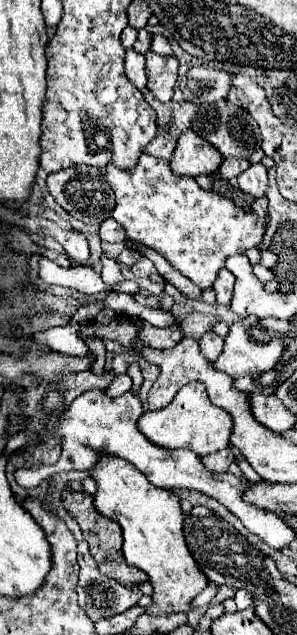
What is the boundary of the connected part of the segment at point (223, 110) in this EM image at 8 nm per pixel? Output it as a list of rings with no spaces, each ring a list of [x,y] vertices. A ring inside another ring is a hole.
[[[230,101],[198,105],[196,117],[192,121],[192,129],[202,139],[212,143],[222,153],[224,159],[228,159],[228,157],[250,157],[254,153],[254,149],[260,149],[260,143],[262,143],[258,123],[252,119],[252,115],[246,109],[242,109]]]

